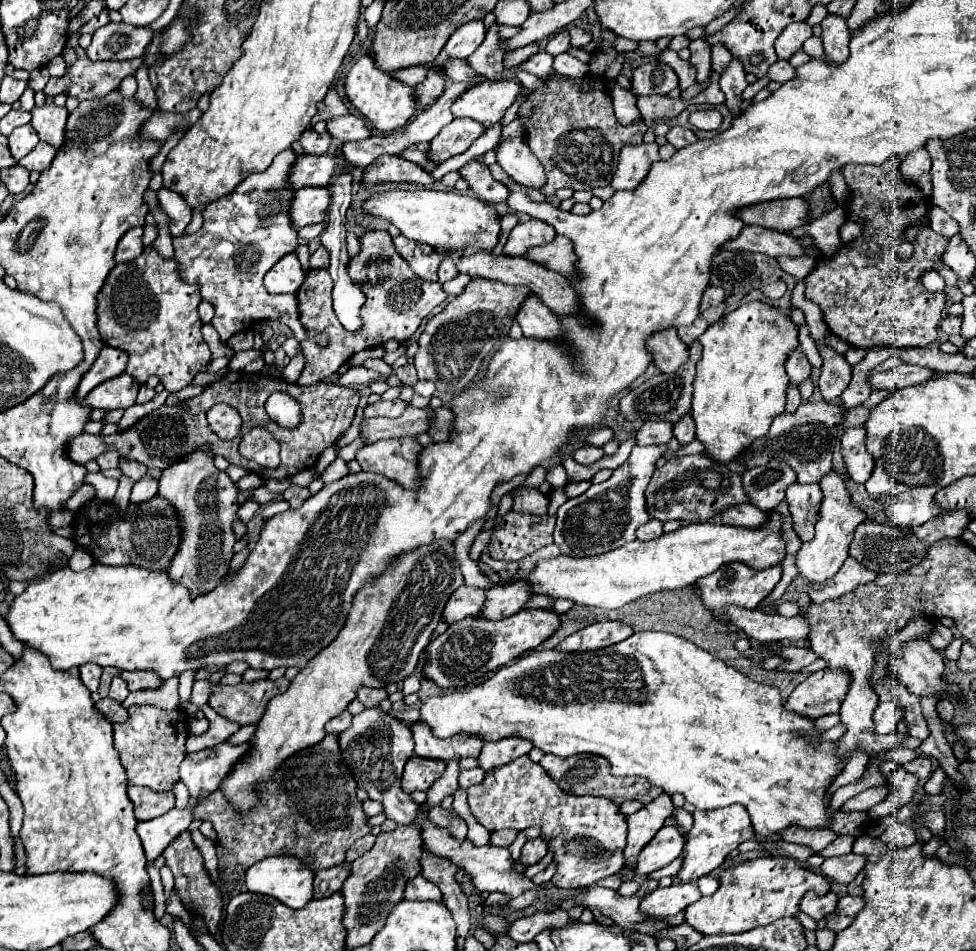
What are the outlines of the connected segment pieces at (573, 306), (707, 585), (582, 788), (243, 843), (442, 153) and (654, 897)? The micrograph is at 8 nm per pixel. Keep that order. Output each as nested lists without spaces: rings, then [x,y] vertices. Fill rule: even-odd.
[[[479,251],[473,255],[463,255],[463,257],[449,257],[461,273],[469,273],[471,277],[487,277],[487,279],[497,279],[507,285],[527,285],[555,315],[563,313],[577,313],[577,293],[573,293],[573,287],[569,285],[567,277],[545,269],[543,265],[537,265],[535,261],[529,261],[527,257],[509,257],[505,253],[493,255],[493,251]]]
[[[733,563],[733,565],[723,565],[721,569],[717,569],[717,573],[711,573],[709,577],[703,577],[701,581],[697,581],[697,587],[701,589],[701,603],[707,611],[711,611],[713,619],[717,621],[717,625],[725,625],[721,617],[725,617],[725,609],[729,607],[743,607],[743,609],[755,609],[771,591],[773,587],[779,583],[781,579],[781,569],[773,567],[773,569],[765,569],[765,571],[755,571],[749,569],[747,565],[741,563]]]
[[[545,755],[539,765],[549,771],[549,775],[561,785],[561,789],[573,793],[573,795],[595,795],[595,797],[607,797],[615,803],[623,803],[627,799],[637,799],[641,803],[649,803],[655,797],[663,793],[663,789],[653,787],[645,777],[613,777],[611,765],[605,757],[599,755],[571,755],[571,757],[557,757],[557,755]]]
[[[325,735],[325,739],[321,743],[293,755],[291,759],[287,759],[281,765],[275,779],[265,783],[265,787],[261,791],[261,803],[249,815],[237,815],[229,807],[229,803],[221,795],[221,791],[213,791],[209,797],[201,799],[193,807],[193,819],[211,821],[217,831],[217,841],[225,849],[235,853],[237,861],[243,869],[251,867],[253,863],[257,863],[259,859],[265,859],[269,855],[285,853],[285,855],[295,855],[301,861],[305,861],[305,865],[311,871],[321,871],[321,869],[329,869],[333,865],[343,863],[345,851],[357,839],[361,839],[363,835],[369,833],[369,827],[365,825],[363,803],[357,799],[355,791],[357,791],[357,783],[353,781],[353,775],[349,773],[349,767],[345,765],[345,761],[339,753],[337,735]]]
[[[453,119],[449,125],[445,125],[439,135],[431,141],[431,147],[427,155],[435,161],[441,163],[453,155],[459,155],[469,149],[469,145],[483,135],[487,129],[483,123],[473,121],[473,119]]]
[[[675,881],[669,887],[657,887],[641,899],[641,913],[649,917],[671,917],[701,898],[696,883]]]

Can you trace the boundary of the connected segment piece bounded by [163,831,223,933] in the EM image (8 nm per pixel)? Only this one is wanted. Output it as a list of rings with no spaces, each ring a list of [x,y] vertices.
[[[183,831],[181,835],[177,835],[169,847],[163,851],[163,857],[167,859],[167,865],[171,867],[173,875],[175,875],[175,889],[181,897],[181,901],[185,903],[187,909],[197,909],[197,913],[203,915],[207,927],[211,933],[217,931],[217,923],[221,919],[221,909],[223,909],[223,897],[219,893],[219,889],[213,885],[207,869],[205,869],[205,863],[203,863],[203,857],[199,853],[199,849],[195,847],[193,839],[191,839],[191,833],[189,831]]]

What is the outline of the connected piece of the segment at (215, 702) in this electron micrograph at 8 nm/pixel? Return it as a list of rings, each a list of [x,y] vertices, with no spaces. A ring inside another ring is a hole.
[[[285,677],[277,681],[255,681],[255,683],[239,683],[233,687],[213,685],[209,705],[221,717],[239,723],[239,725],[255,725],[265,711],[265,705],[271,697],[283,693],[289,687]]]

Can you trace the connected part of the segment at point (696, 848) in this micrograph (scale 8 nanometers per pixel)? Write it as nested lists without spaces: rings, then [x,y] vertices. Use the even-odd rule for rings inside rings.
[[[729,805],[725,809],[715,809],[715,811],[695,811],[693,813],[693,829],[687,835],[687,843],[685,843],[685,861],[683,861],[683,869],[677,873],[677,877],[681,881],[695,881],[703,875],[707,875],[709,871],[713,871],[715,867],[719,867],[725,857],[739,847],[739,843],[753,839],[755,831],[749,819],[747,809],[743,809],[743,805]]]

